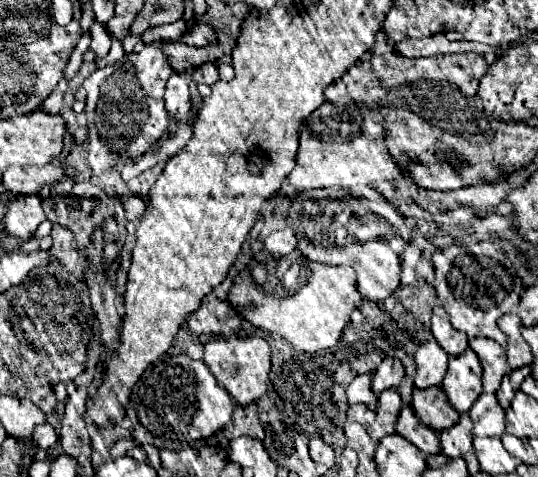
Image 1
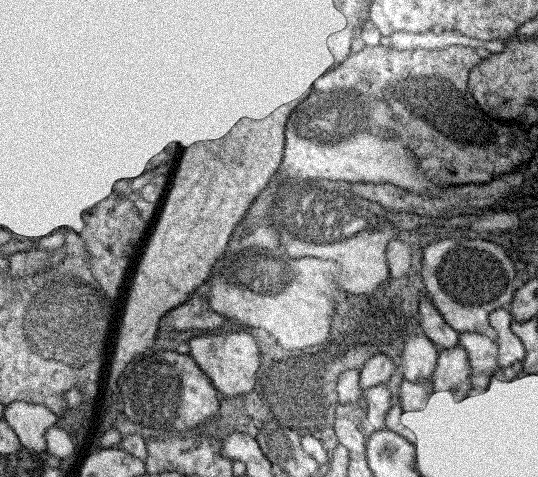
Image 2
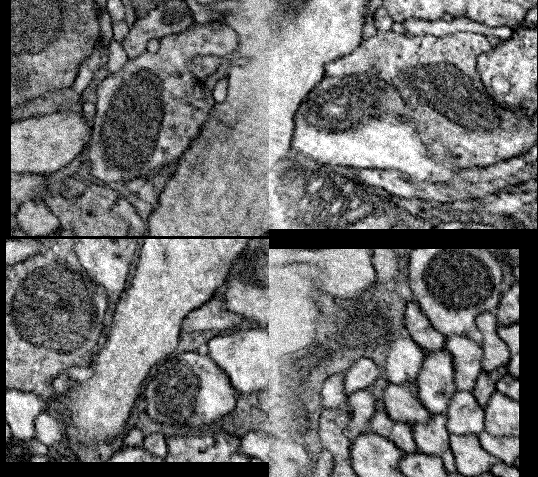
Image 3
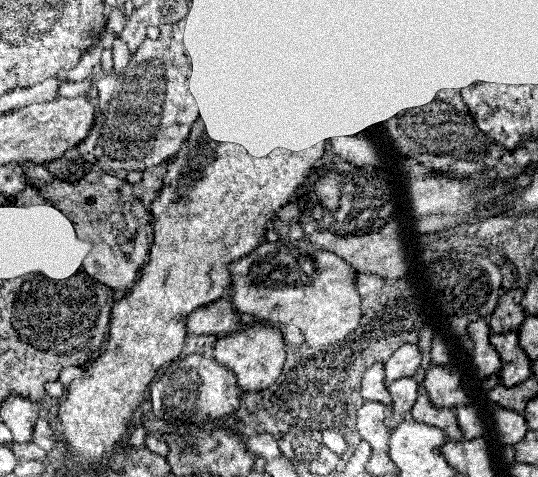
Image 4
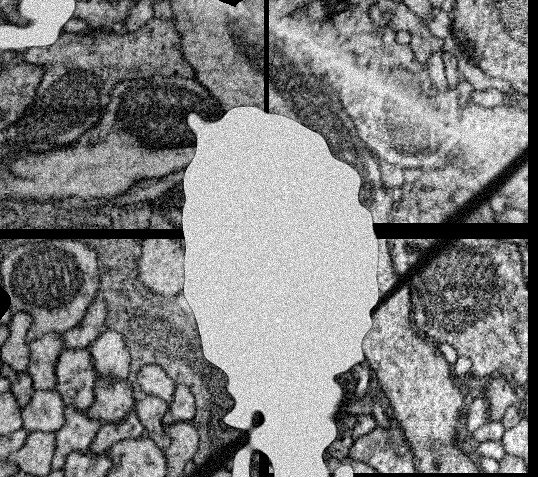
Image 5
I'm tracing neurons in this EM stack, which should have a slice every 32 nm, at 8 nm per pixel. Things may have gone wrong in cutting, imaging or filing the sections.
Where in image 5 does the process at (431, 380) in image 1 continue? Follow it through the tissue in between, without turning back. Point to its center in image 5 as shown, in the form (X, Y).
(109, 355)

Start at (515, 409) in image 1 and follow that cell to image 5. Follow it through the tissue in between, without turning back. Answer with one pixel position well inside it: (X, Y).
(0, 416)

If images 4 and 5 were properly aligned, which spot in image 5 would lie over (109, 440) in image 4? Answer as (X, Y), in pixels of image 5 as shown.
(409, 422)

